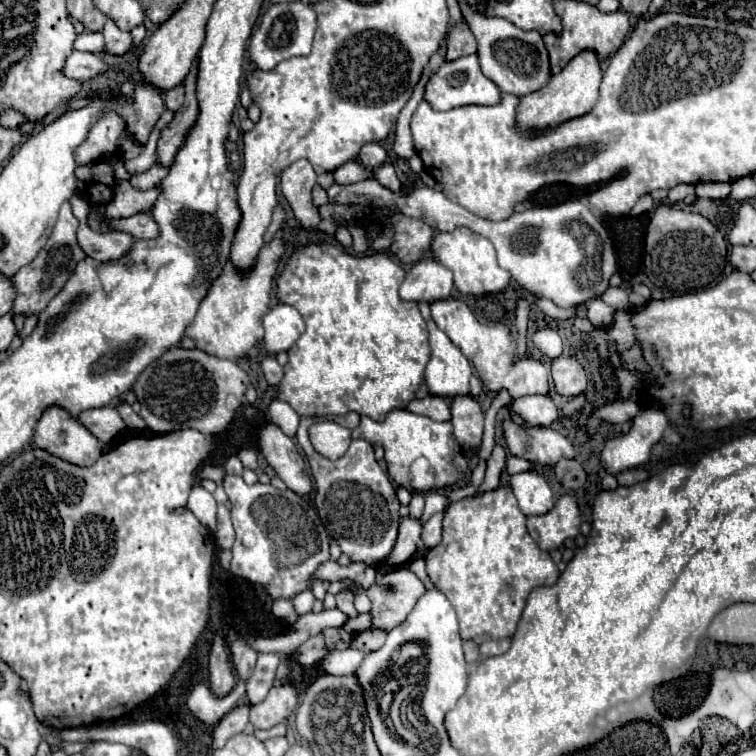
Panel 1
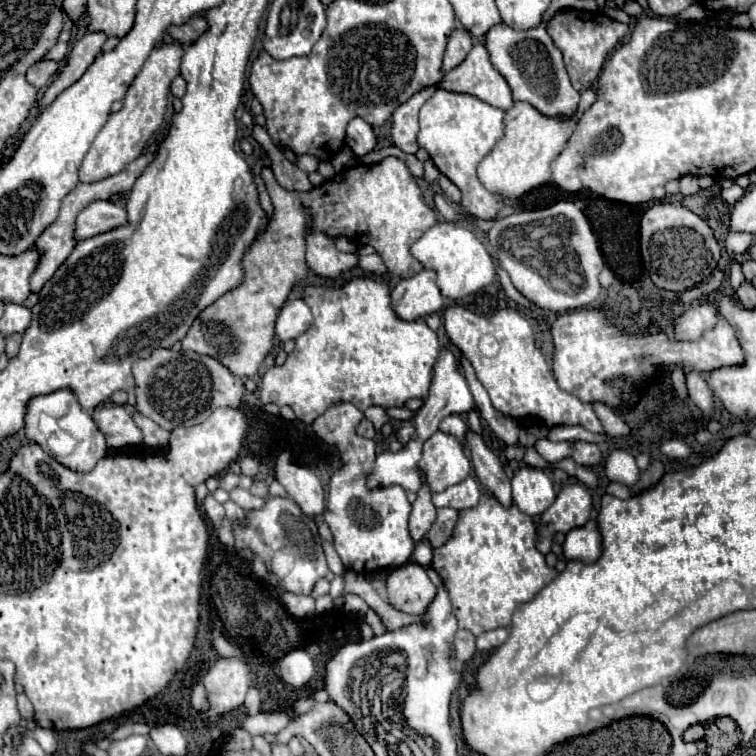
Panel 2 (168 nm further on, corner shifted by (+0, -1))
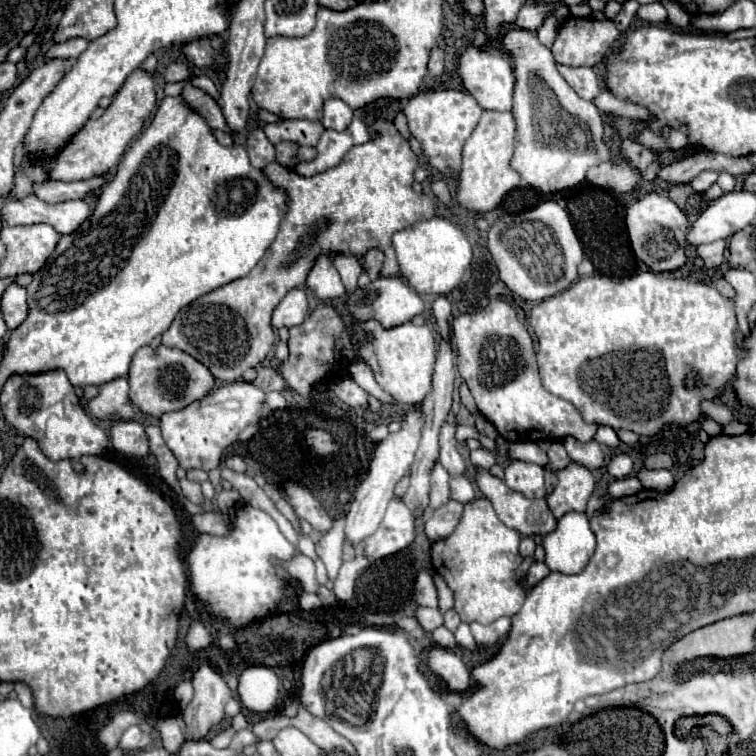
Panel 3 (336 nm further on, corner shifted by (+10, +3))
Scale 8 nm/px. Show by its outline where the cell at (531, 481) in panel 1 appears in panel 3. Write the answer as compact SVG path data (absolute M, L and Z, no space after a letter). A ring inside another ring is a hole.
M510 462L506 466L506 478L504 482L516 490L522 492L524 496L534 496L542 498L546 496L544 490L544 468L538 464L528 464L528 462Z

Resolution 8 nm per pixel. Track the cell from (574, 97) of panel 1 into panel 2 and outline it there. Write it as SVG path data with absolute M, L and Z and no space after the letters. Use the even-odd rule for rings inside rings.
M592 88L584 90L580 94L576 112L570 118L544 116L528 102L514 102L514 106L506 112L504 138L496 144L496 150L492 150L492 154L488 154L488 158L484 158L478 166L480 182L490 192L498 192L504 198L520 198L522 194L550 182L550 162L566 146L584 110L588 110L594 100L596 100L596 92Z

